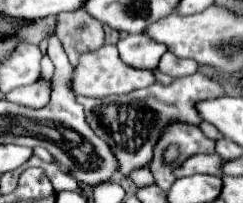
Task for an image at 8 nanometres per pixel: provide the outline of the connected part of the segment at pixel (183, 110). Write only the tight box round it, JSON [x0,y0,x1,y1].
[78,73,224,175]

